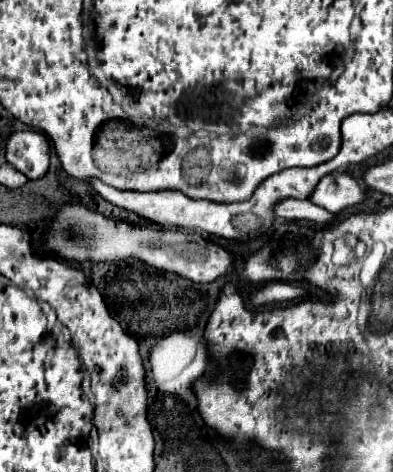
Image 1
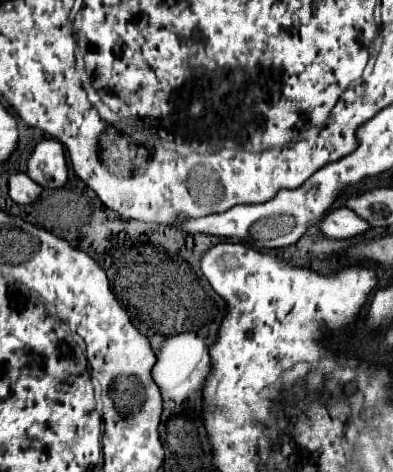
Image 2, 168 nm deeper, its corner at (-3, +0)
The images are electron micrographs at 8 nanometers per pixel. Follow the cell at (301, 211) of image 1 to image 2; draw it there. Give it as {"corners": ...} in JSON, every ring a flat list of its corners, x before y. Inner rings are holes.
{"corners":[[337,208,327,212,321,220,317,220,317,226,327,238,337,238,337,240,353,238,369,228,367,222,359,220,355,212,351,212,349,208]]}

